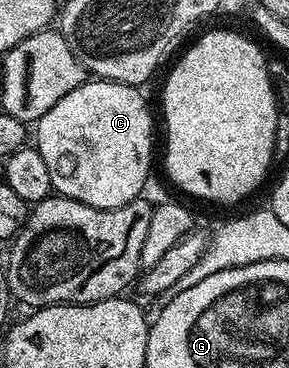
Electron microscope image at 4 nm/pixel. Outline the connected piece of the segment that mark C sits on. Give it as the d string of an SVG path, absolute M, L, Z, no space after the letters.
M92 78L73 89L73 93L65 93L65 97L34 124L34 146L39 148L41 157L45 157L52 188L63 198L108 211L144 194L143 186L151 171L151 111L139 91L142 90L138 86L129 83Z

